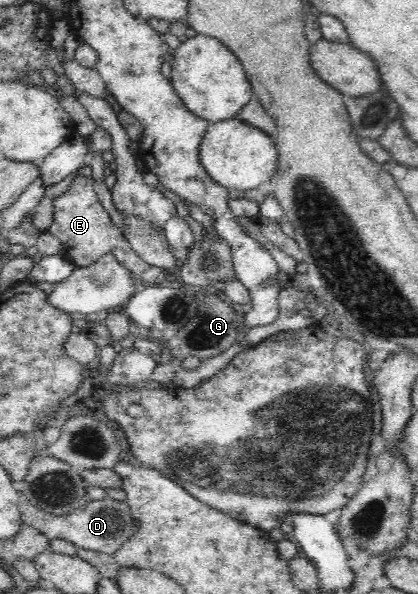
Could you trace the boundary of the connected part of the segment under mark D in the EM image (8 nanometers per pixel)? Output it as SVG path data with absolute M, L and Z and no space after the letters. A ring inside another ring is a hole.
M107 496L100 500L92 500L88 505L75 509L72 513L57 516L21 500L18 501L18 510L23 523L35 527L50 540L61 537L71 541L78 548L102 551L108 555L113 555L124 541L128 541L135 529L126 502L119 502Z

